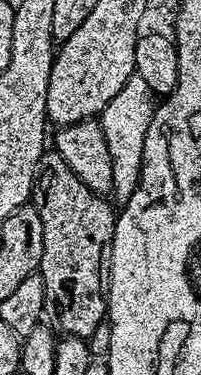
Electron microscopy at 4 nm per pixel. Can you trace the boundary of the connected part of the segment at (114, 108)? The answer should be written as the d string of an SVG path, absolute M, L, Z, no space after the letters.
M134 72L127 80L127 84L123 84L123 88L119 88L115 100L111 100L111 104L107 104L107 108L103 108L103 112L99 116L103 136L107 140L107 149L111 151L112 197L118 198L118 203L123 204L127 201L131 192L135 192L135 188L139 184L141 161L143 160L143 140L147 128L151 128L154 109L155 96L151 92L151 88L147 88L147 83Z

